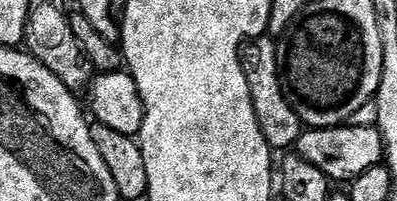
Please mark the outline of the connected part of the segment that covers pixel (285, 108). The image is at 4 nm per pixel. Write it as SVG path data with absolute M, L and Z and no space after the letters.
M271 37L250 40L242 48L241 62L245 81L249 81L249 93L253 101L257 125L261 129L265 141L272 149L294 148L296 141L303 136L305 125L299 120L299 115L295 112L295 105L284 88L283 76L279 74L279 48L276 40Z

